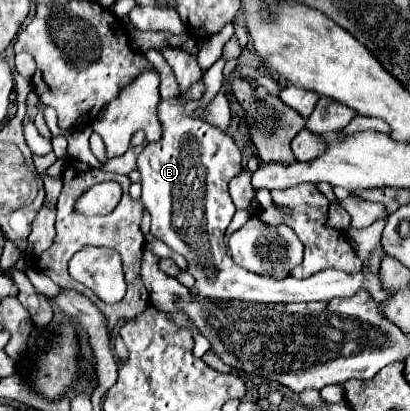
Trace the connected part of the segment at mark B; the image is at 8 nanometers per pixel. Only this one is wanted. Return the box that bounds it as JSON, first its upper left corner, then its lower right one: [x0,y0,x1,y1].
[137,57,387,303]

